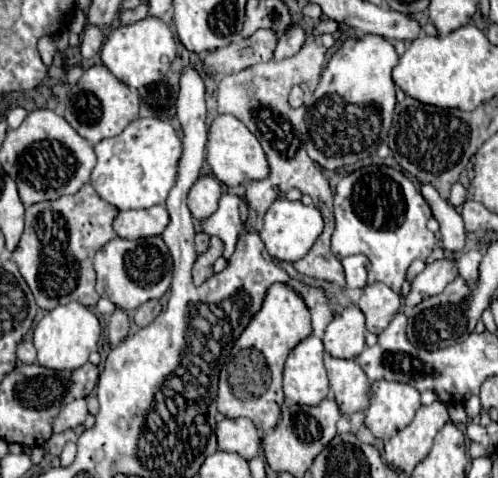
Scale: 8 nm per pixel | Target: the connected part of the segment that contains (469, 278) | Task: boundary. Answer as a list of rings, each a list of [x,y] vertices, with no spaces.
[[[466,251],[454,259],[456,267],[458,267],[458,277],[462,277],[468,283],[468,287],[476,287],[476,283],[478,283],[480,259],[482,259],[480,251]]]

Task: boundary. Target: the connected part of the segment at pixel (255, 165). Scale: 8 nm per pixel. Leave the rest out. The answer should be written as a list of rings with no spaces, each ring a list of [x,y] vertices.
[[[218,115],[212,121],[206,143],[206,163],[210,165],[212,173],[228,187],[236,187],[252,179],[264,179],[268,175],[268,163],[260,147],[260,141],[234,115]]]

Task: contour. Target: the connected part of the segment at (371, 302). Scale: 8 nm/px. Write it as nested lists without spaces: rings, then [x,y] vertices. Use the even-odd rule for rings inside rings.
[[[370,283],[362,289],[358,307],[366,315],[366,329],[380,335],[400,309],[400,295],[384,283]]]

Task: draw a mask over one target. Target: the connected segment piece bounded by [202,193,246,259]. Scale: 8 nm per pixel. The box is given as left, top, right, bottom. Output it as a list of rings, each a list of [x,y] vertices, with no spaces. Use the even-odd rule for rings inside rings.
[[[222,195],[218,201],[218,209],[202,221],[202,231],[208,235],[216,235],[224,241],[226,245],[226,255],[224,259],[232,257],[232,251],[236,249],[236,241],[244,229],[244,221],[246,221],[246,205],[242,207],[242,199],[236,195]],[[244,211],[244,219],[242,213]]]

